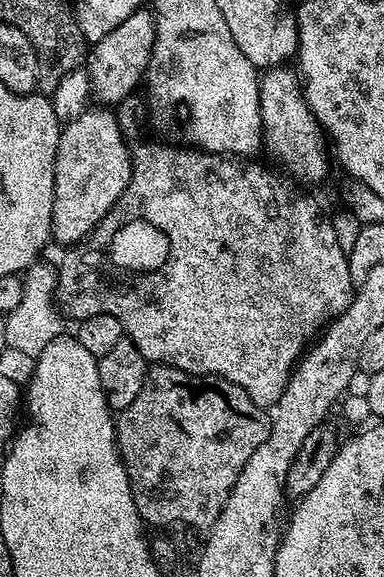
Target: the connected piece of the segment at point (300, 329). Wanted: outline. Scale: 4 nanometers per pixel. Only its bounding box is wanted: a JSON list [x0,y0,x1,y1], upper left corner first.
[55,137,357,411]

